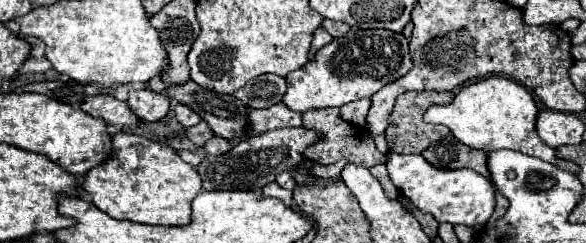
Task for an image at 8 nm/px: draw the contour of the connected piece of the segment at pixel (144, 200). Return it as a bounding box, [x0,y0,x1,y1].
[83,132,201,226]

